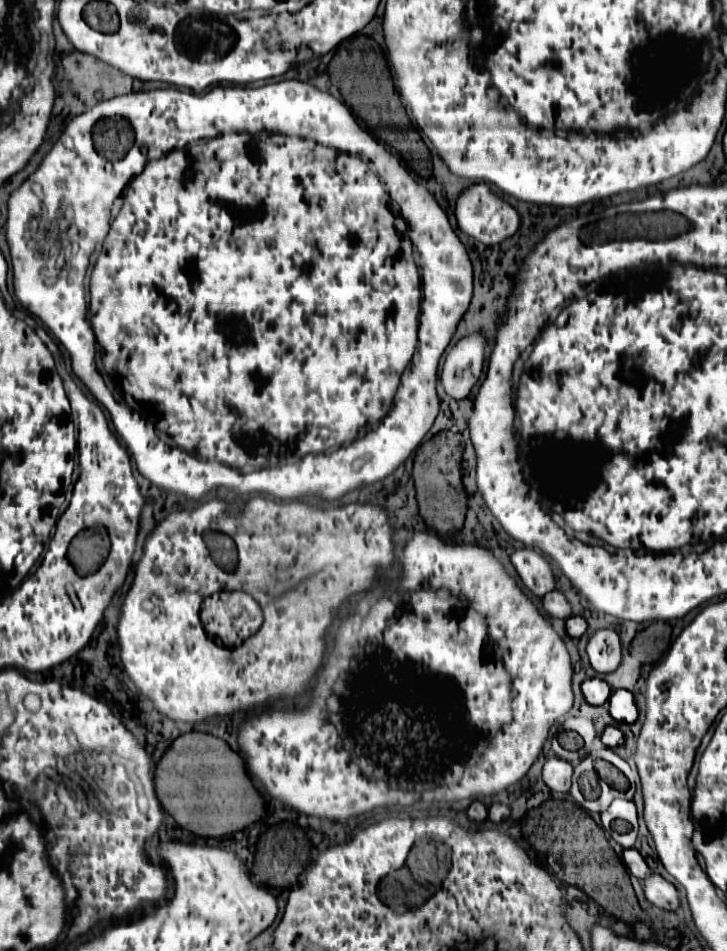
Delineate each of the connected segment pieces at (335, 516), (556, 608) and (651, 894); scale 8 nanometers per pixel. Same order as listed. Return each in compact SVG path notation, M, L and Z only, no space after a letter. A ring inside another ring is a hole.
M252 498L244 512L242 514L234 514L230 516L226 512L226 504L222 500L208 500L204 502L202 506L194 508L194 510L178 510L178 512L172 512L168 518L164 518L152 532L152 536L148 538L146 546L144 546L144 556L142 560L138 562L136 566L136 574L134 574L134 582L132 582L132 588L128 590L126 598L124 598L124 604L122 604L122 614L120 614L120 622L118 622L118 642L120 642L120 652L122 652L122 664L124 664L124 670L128 672L128 676L132 678L132 682L142 690L142 694L146 694L158 712L166 714L168 718L172 720L184 720L184 722L202 722L214 714L220 714L220 716L226 716L230 712L236 712L236 710L246 710L246 708L256 708L256 706L262 706L274 698L289 698L292 701L296 700L296 694L300 694L304 690L304 686L308 684L308 680L318 672L320 664L322 664L322 656L324 656L324 640L322 636L326 634L326 628L332 624L334 616L336 616L336 610L342 602L346 602L350 596L366 590L372 586L372 582L376 580L376 574L382 572L386 566L390 566L394 560L394 554L392 554L392 526L390 526L390 520L386 516L386 510L378 508L378 506L372 506L372 504L348 504L348 506L342 506L342 508L330 508L330 510L318 510L318 508L312 508L312 506L306 506L302 502L274 502L274 500L266 500L266 498ZM204 530L220 530L220 532L226 532L228 536L232 536L238 544L238 558L242 558L240 562L240 568L234 572L234 574L228 574L224 572L222 568L218 568L214 564L214 560L210 558L208 554L208 548L204 544ZM238 588L244 588L244 592L252 594L258 604L262 606L264 610L264 624L262 628L250 636L240 648L226 648L222 644L218 644L214 638L210 638L202 624L200 624L200 606L202 606L202 600L218 590L238 590Z
M554 590L554 592L548 592L544 598L542 598L542 604L546 608L546 612L554 618L570 618L572 616L572 608L570 608L570 602L566 600L566 596L560 592L560 590Z
M652 874L644 880L644 894L658 908L664 908L670 912L680 908L680 898L678 898L676 886L658 874Z

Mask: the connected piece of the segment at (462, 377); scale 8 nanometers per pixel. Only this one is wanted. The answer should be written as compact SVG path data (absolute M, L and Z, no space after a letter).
M482 332L468 334L448 352L440 374L442 386L448 396L462 400L470 394L474 384L480 380L484 366L486 338Z

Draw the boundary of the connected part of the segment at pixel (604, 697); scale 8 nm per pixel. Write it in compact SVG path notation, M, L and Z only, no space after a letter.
M590 678L590 680L582 682L582 692L584 692L584 698L588 700L588 704L604 706L612 694L612 688L600 678Z

